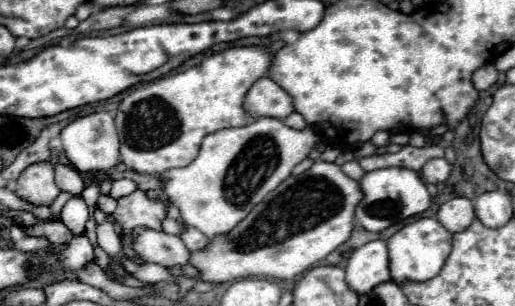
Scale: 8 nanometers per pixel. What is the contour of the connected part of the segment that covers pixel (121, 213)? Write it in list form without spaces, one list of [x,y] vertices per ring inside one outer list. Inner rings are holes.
[[[134,190],[132,194],[118,198],[118,208],[112,214],[112,218],[120,230],[122,252],[134,264],[144,264],[144,260],[134,252],[134,228],[142,226],[160,232],[168,206],[170,206],[168,198],[152,200],[142,190]]]

